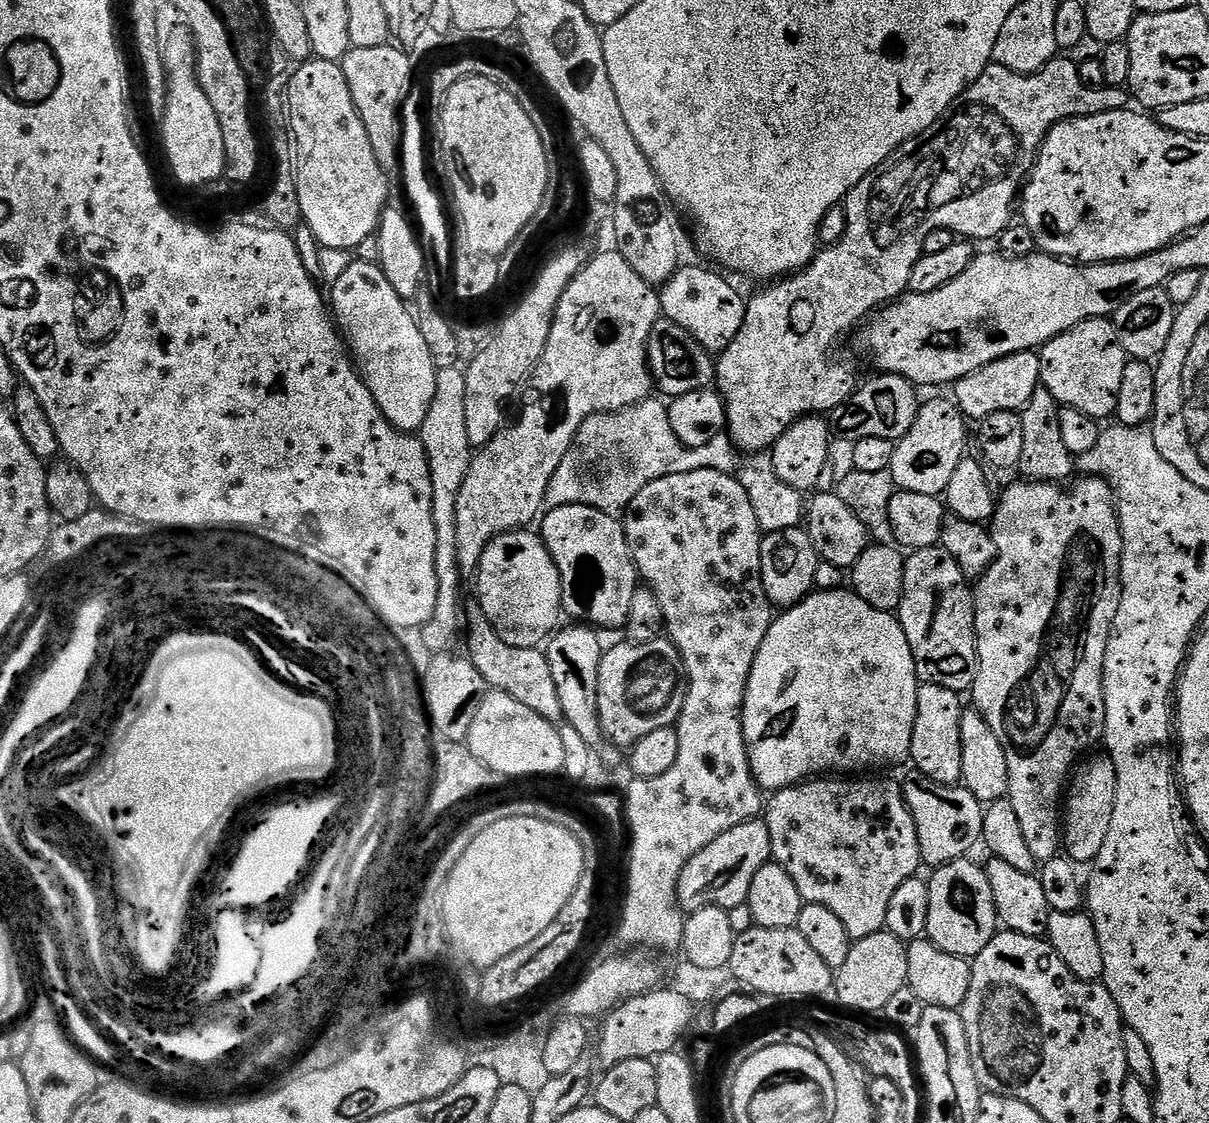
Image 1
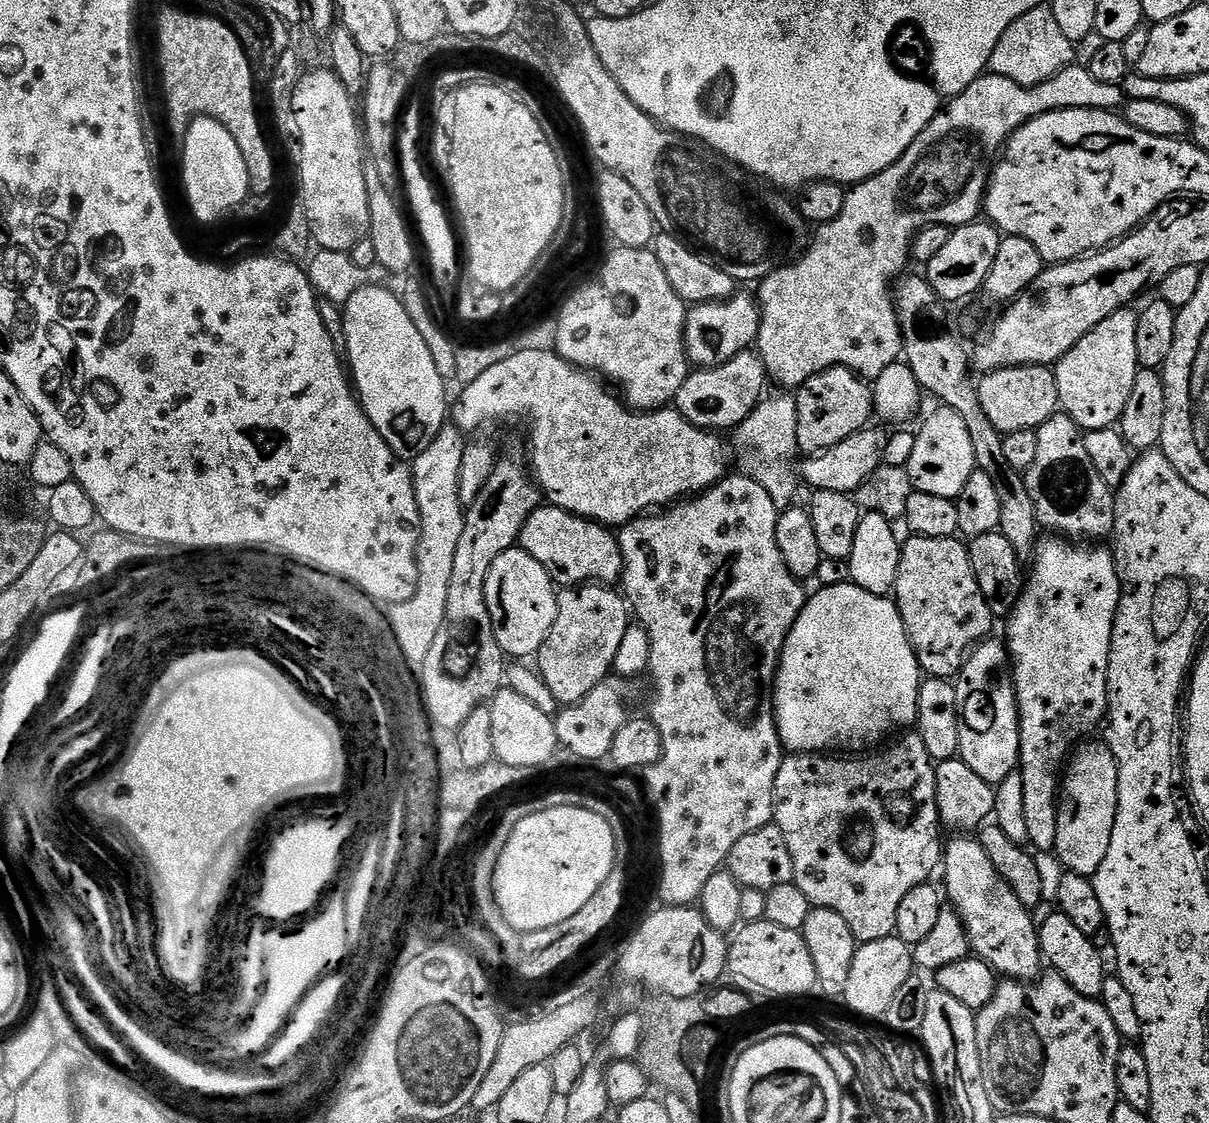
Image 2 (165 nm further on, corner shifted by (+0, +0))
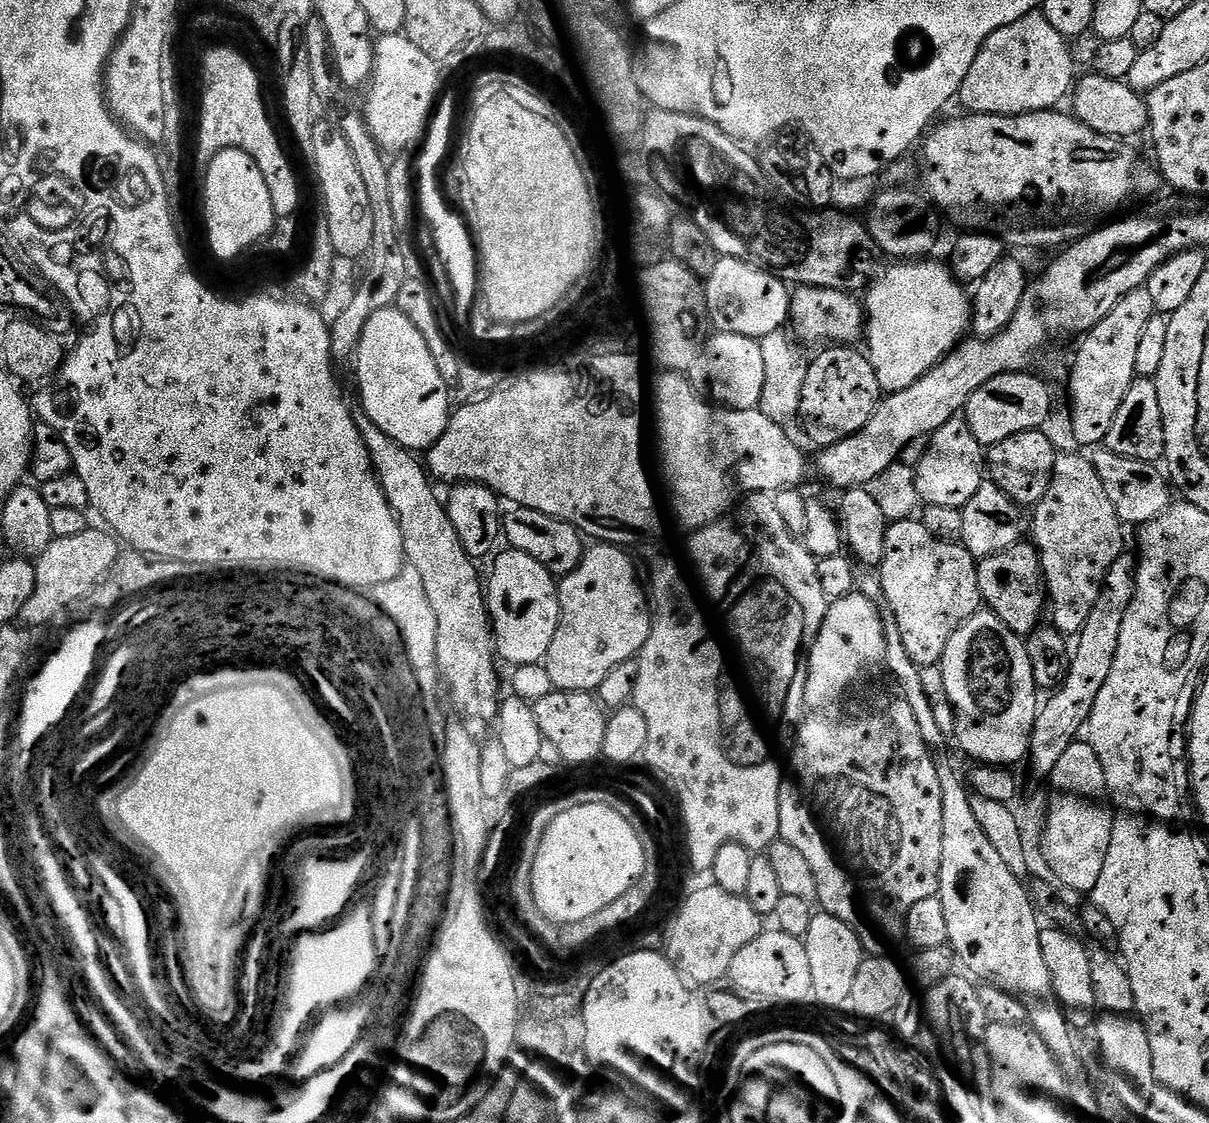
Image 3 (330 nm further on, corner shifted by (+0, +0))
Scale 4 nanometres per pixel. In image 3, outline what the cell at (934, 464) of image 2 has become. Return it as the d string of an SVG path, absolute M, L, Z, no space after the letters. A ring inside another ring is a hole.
M957 418L946 422L946 426L932 434L928 450L915 469L918 492L925 505L954 506L963 509L964 504L970 502L970 498L974 498L974 494L978 494L978 490L986 483L986 448L978 442L978 438L974 438L967 419Z

